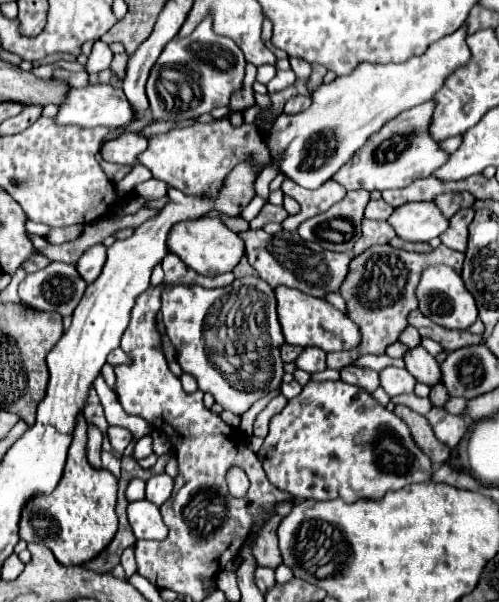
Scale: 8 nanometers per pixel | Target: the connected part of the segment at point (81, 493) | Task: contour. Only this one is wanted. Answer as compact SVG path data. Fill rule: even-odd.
M82 415L78 417L78 425L74 429L62 481L54 493L48 493L46 497L32 497L26 503L26 509L22 509L20 537L28 543L46 545L62 565L82 565L84 561L96 557L112 541L118 529L118 517L114 513L116 491L116 477L104 467L94 469L86 459L86 419Z

